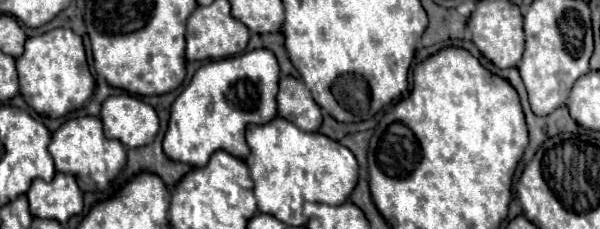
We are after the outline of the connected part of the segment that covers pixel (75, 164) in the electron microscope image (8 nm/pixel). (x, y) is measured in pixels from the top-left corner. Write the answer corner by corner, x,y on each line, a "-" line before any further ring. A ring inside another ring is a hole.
76,117
66,121
48,145
58,173
72,173
82,191
104,191
126,167
126,149
120,141
106,139
98,117

